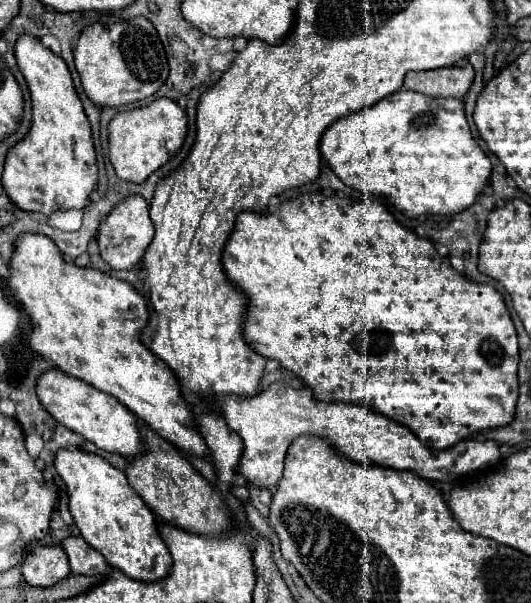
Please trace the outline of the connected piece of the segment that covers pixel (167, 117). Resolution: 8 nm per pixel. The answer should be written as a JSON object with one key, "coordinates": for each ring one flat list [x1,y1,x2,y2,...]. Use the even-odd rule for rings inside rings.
{"coordinates":[[155,99,147,107,123,111,109,123,109,161,115,173,131,183,143,183,181,151,187,137,187,113,173,99]]}

